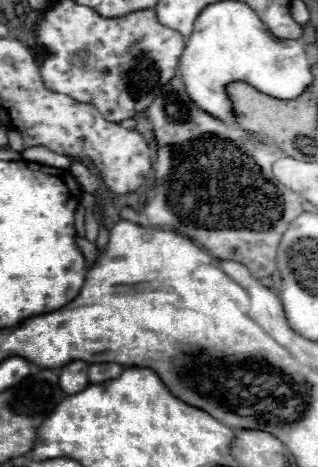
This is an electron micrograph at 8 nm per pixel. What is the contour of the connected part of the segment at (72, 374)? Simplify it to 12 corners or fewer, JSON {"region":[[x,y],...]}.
{"region":[[70,362],[60,370],[60,388],[78,394],[88,386],[88,364]]}

